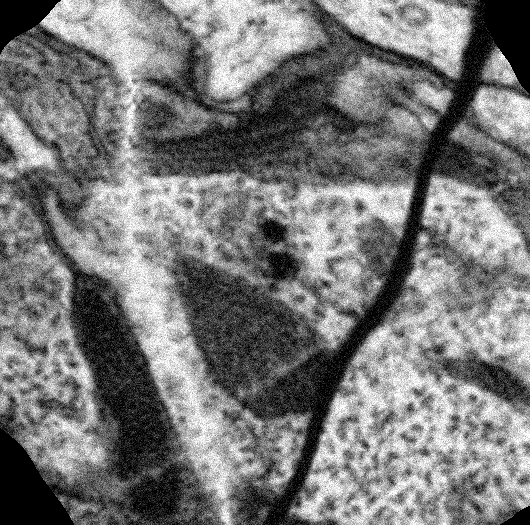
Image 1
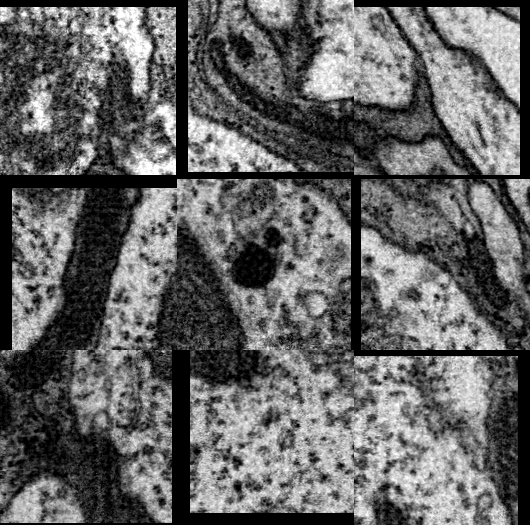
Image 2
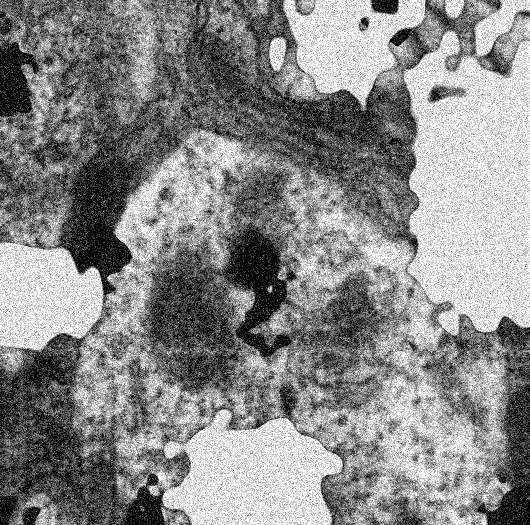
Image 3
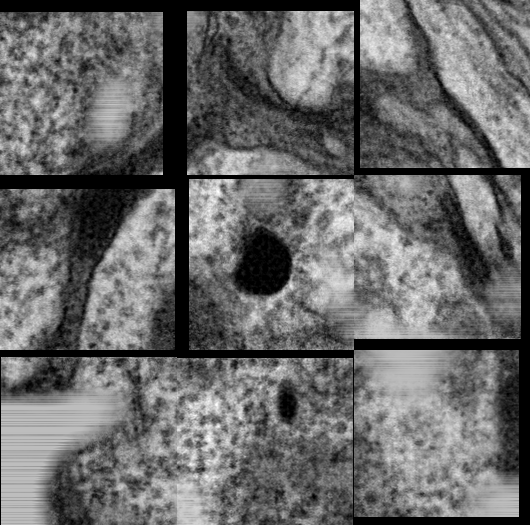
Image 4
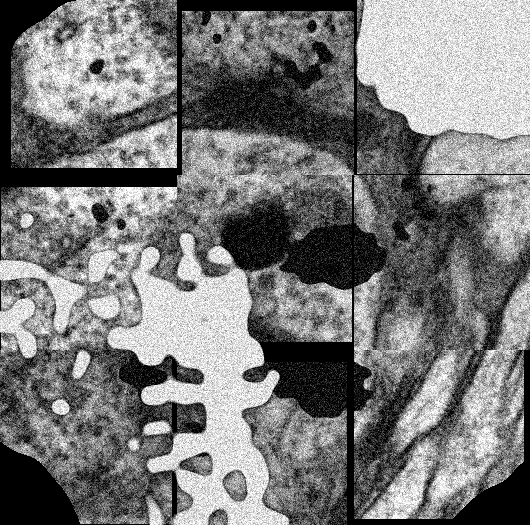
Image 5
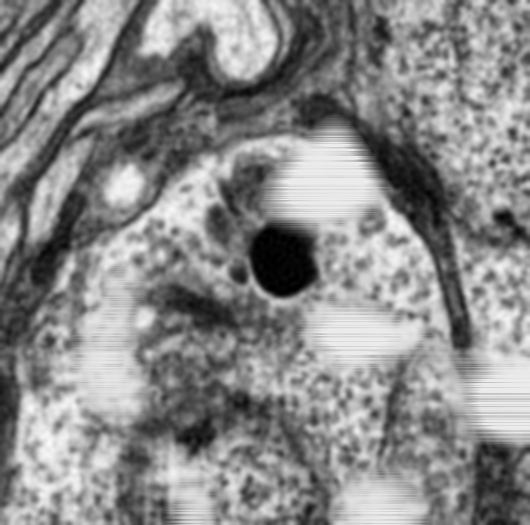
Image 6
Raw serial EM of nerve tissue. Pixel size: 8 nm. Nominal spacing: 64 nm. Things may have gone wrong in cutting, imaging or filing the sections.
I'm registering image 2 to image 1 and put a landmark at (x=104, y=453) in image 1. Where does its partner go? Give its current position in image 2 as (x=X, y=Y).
(x=33, y=326)

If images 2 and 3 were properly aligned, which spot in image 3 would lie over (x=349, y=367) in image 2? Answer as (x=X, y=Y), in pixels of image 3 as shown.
(x=336, y=379)

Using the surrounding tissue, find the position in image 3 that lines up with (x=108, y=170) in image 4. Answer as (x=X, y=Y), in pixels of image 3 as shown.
(x=122, y=159)

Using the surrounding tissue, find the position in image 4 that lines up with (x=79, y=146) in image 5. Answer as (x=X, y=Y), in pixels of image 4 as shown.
(x=65, y=372)

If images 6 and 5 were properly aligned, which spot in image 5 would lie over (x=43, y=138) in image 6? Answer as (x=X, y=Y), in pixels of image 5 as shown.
(x=484, y=370)

